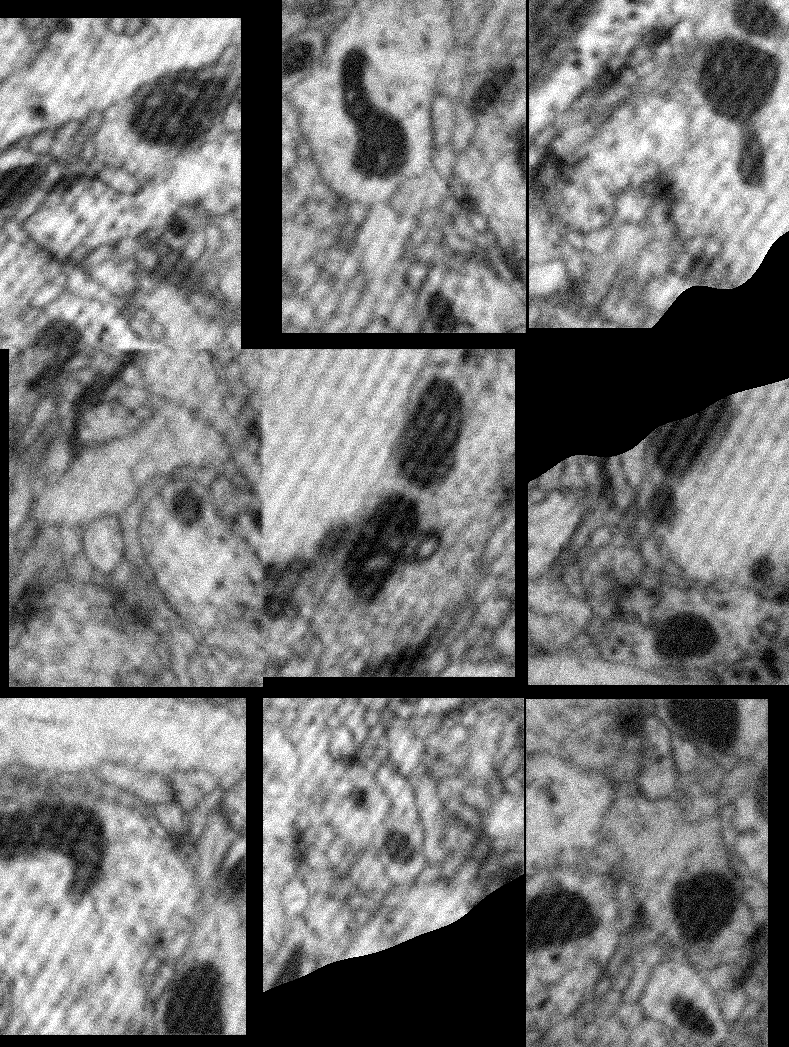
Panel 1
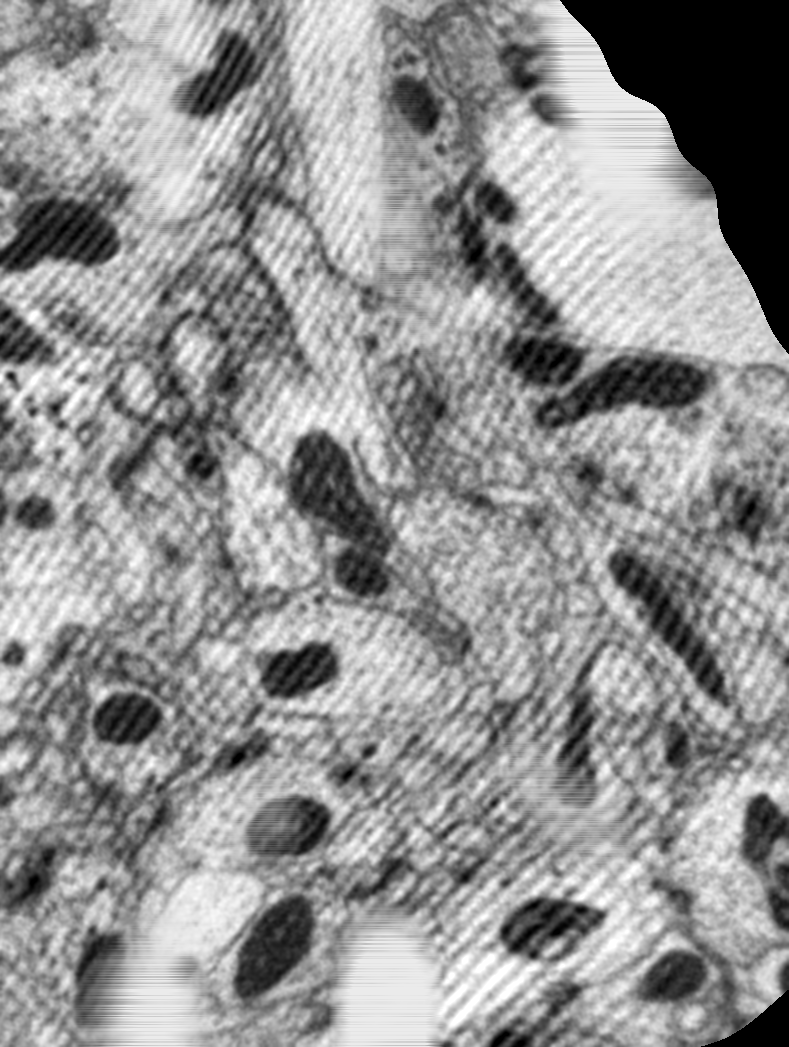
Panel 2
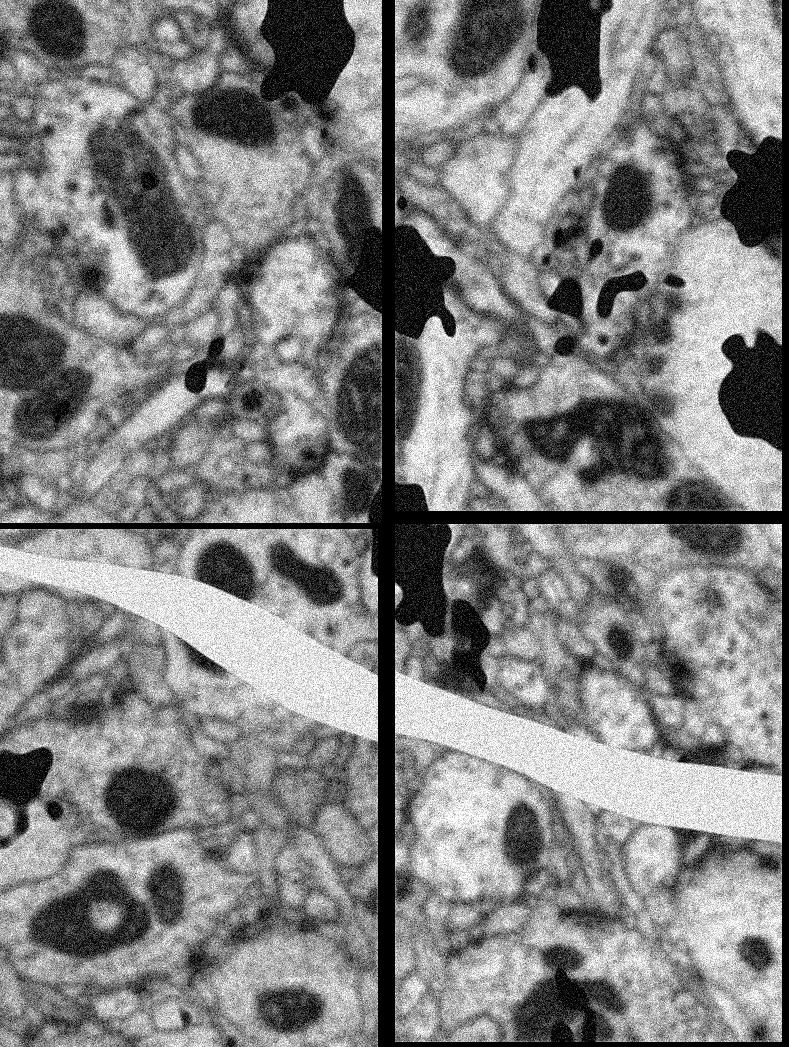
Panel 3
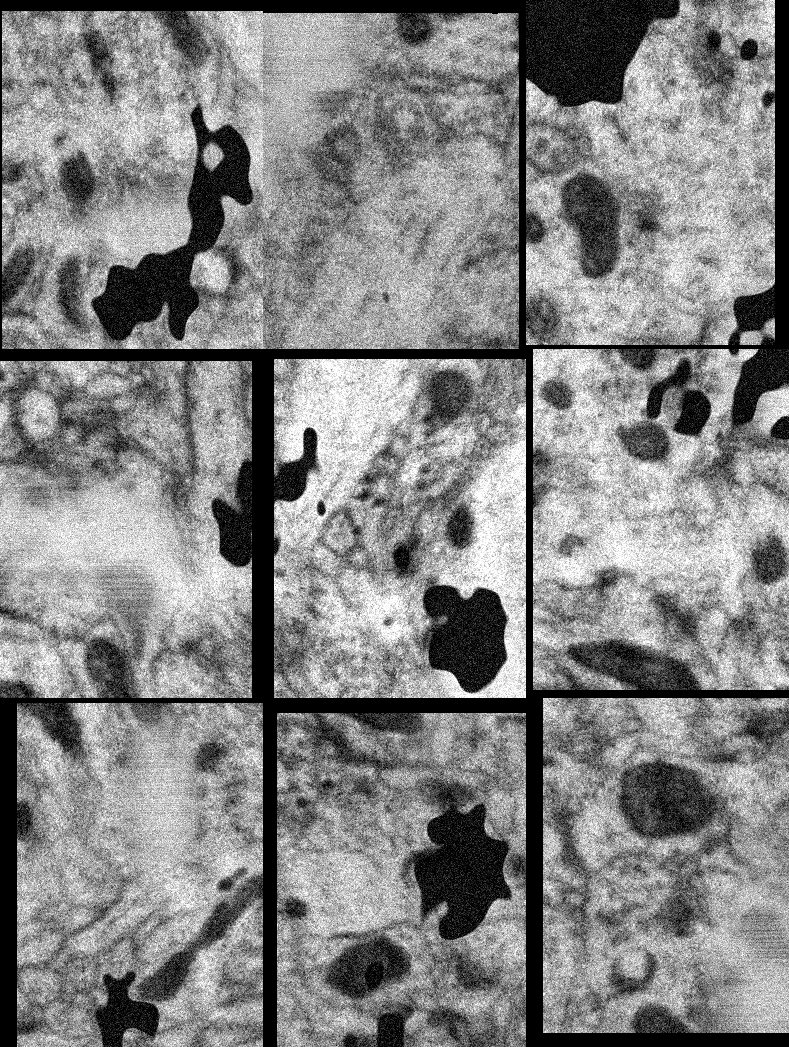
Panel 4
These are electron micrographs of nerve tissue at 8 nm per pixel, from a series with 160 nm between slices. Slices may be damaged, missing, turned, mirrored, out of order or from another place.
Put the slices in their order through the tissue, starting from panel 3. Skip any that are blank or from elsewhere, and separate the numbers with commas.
3, 1, 2, 4

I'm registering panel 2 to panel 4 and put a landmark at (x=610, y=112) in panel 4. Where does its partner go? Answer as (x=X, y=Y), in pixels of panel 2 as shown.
(x=18, y=140)

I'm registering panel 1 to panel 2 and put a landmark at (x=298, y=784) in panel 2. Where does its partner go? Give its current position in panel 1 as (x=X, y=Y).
(x=504, y=140)

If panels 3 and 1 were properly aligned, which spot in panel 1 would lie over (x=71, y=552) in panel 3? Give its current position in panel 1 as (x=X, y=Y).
(x=405, y=312)

